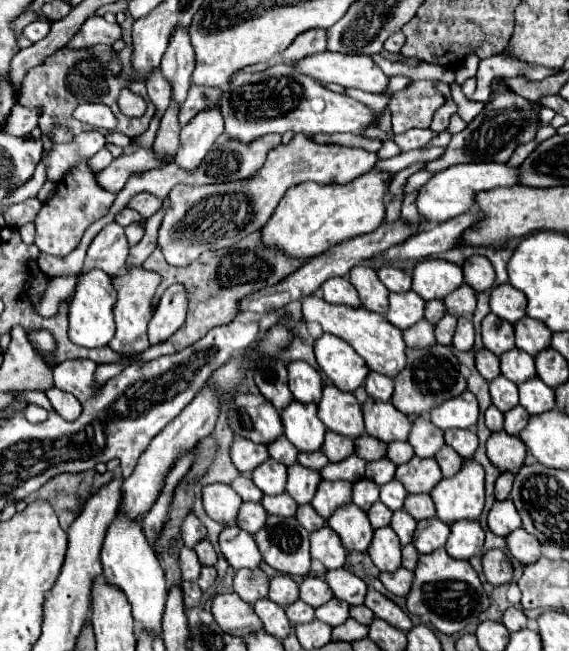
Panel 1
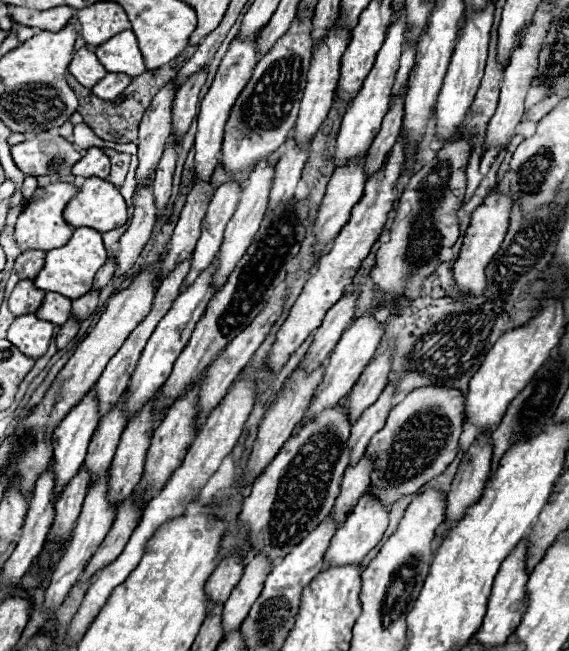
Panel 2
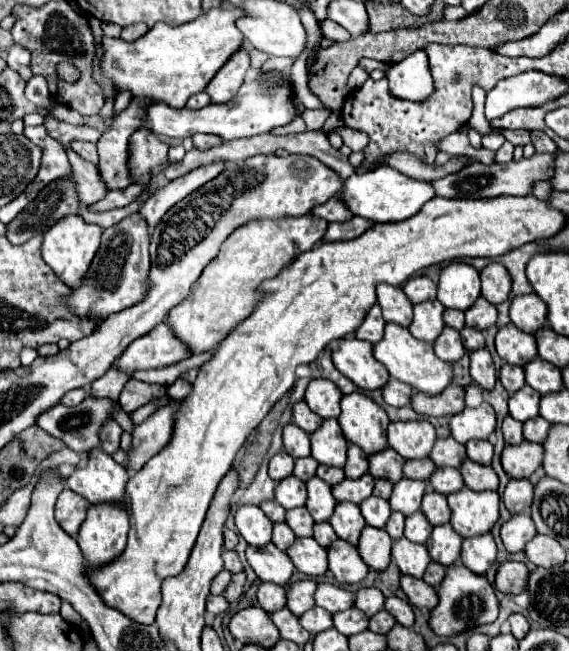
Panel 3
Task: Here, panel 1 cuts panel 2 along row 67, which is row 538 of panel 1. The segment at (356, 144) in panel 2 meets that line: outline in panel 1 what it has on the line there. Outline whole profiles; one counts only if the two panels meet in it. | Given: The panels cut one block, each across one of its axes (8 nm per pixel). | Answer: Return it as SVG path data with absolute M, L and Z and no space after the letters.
M390 526L374 530L374 538L368 548L368 554L382 572L394 572L402 566L400 552L402 552L402 544L398 542L398 536Z

